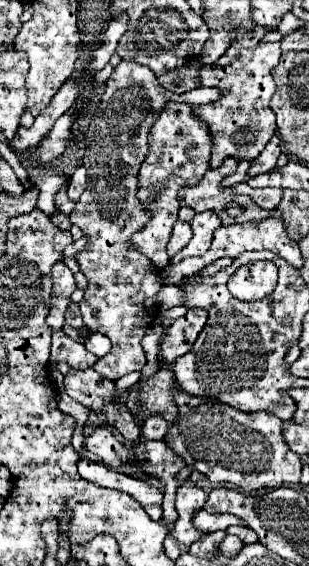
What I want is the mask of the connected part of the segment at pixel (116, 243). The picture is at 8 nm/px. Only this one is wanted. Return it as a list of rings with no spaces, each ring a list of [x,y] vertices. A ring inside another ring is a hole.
[[[122,61],[106,81],[104,95],[100,95],[96,109],[84,109],[84,113],[74,119],[66,155],[52,161],[60,169],[84,165],[90,177],[102,177],[102,195],[82,195],[70,213],[70,221],[90,237],[90,243],[76,259],[80,271],[88,279],[88,289],[80,301],[80,313],[90,331],[100,331],[112,341],[110,353],[94,365],[94,371],[110,381],[144,367],[146,353],[140,341],[160,311],[156,307],[156,293],[162,289],[160,269],[128,243],[130,237],[150,221],[150,211],[136,199],[138,171],[148,153],[150,129],[168,101],[206,105],[222,95],[218,87],[196,87],[182,95],[172,93],[158,83],[148,67],[136,61]]]

